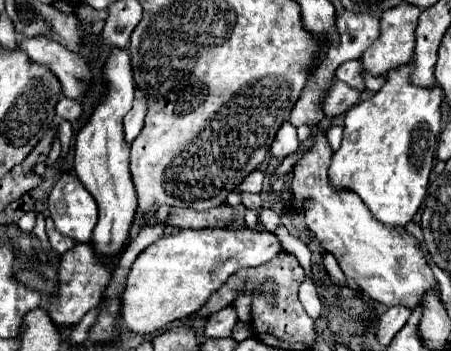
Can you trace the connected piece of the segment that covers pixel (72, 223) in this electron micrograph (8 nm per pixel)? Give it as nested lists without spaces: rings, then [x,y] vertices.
[[[63,175],[55,183],[49,195],[49,211],[61,235],[77,243],[91,239],[97,225],[97,203],[77,177]]]

